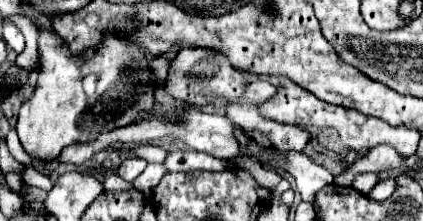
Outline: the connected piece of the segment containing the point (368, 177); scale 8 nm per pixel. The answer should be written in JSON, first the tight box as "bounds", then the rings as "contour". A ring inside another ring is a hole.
{"bounds":[354,172,380,194],"contour":[[[368,172],[368,174],[360,174],[356,180],[354,180],[354,188],[362,194],[368,194],[374,184],[380,180],[380,174],[378,172]]]}

